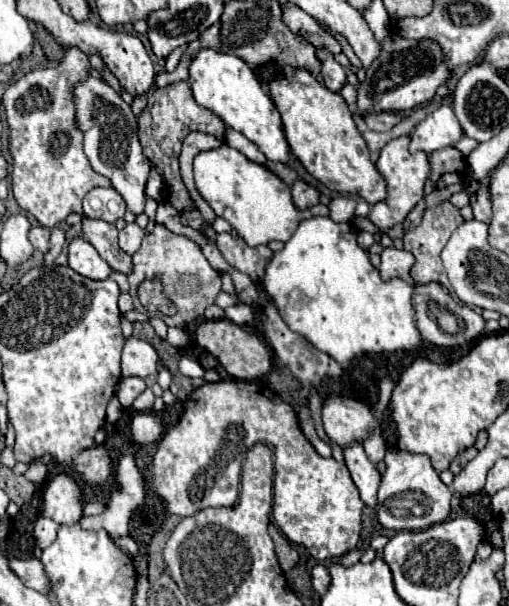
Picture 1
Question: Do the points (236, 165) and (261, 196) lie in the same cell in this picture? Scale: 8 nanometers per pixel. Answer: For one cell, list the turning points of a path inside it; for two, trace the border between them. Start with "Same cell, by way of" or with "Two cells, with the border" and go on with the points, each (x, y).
Same cell, by way of (234, 175), (245, 186)

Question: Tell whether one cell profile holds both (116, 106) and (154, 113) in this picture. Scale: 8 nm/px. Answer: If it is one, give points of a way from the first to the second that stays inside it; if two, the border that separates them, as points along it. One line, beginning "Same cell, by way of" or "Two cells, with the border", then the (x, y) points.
Two cells, with the border (137, 116), (137, 134), (144, 155), (149, 159), (149, 162), (151, 163), (151, 166), (153, 166), (153, 168)

